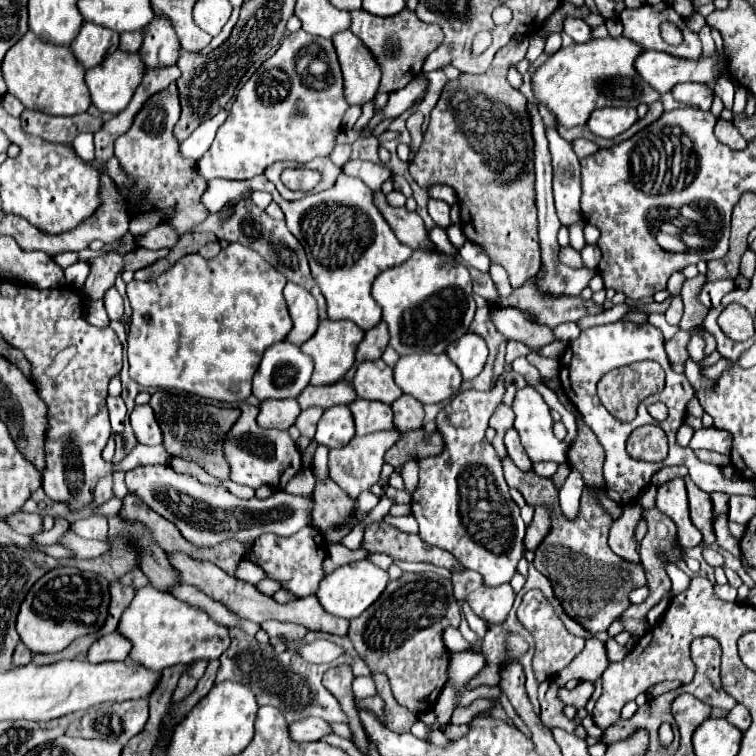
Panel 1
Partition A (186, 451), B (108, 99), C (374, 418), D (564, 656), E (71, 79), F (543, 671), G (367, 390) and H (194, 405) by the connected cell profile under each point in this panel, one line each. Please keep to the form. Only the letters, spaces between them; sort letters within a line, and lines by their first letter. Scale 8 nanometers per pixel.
A H
B
C
D F
E
G

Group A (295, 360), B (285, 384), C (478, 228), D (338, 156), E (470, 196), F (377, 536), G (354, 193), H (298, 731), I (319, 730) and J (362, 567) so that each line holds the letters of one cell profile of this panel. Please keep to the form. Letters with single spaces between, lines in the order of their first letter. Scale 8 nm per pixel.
A B
C E
D
F
G
H I
J

